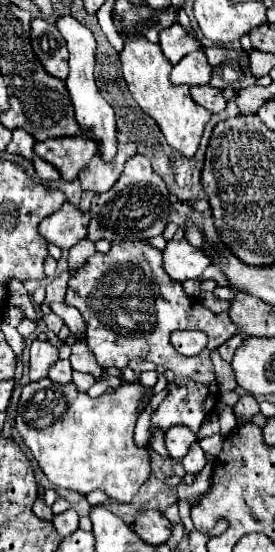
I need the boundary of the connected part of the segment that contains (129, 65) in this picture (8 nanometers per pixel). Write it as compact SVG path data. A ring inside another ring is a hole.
M124 37L124 41L126 45L124 45L124 51L120 53L120 61L122 61L124 79L128 83L132 97L142 107L142 111L156 121L156 125L160 127L160 131L164 133L172 149L176 149L184 157L194 157L198 151L204 127L210 121L212 113L208 113L206 109L200 109L200 105L192 101L190 87L186 85L176 87L170 83L172 65L168 63L168 59L164 57L164 53L156 43L128 41L128 37Z

